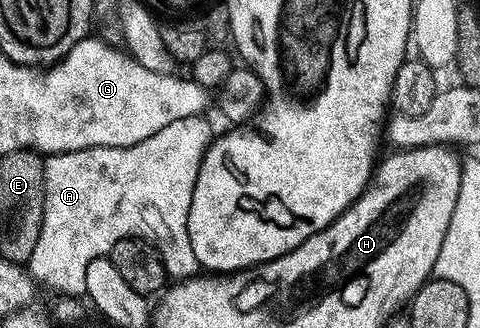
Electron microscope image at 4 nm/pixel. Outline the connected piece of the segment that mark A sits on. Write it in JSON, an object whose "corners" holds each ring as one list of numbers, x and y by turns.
{"corners":[[200,115,189,119,177,119,177,123,169,123,169,127,161,127,153,135,149,135,145,140,139,141,135,145,125,147,93,147,92,149,78,149,72,153,52,153,43,163,43,190,45,191,45,219,41,223,41,235,37,235,37,247,33,247,33,255,26,263,25,269,30,273,32,280,40,286,48,285,51,289,56,289,56,294,69,297,82,298,85,293,85,271,89,263,98,257,106,257,110,254,113,246,119,241,124,241,126,237,138,237,155,246,159,252,159,258,168,278,176,282,186,281,187,278,194,277,200,272,201,266,197,255,193,255,193,243,189,243,189,207,193,203,193,187,197,183,199,168,203,162,203,156,207,153,207,146,213,140,213,125,209,122,203,125,207,117]]}

